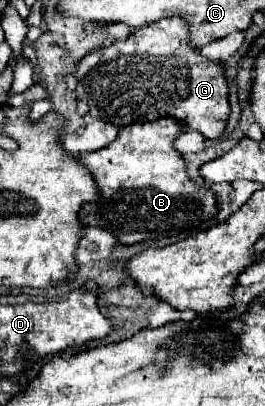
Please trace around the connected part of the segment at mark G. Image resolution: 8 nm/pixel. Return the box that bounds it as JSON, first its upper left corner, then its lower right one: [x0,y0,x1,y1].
[75,16,231,140]

